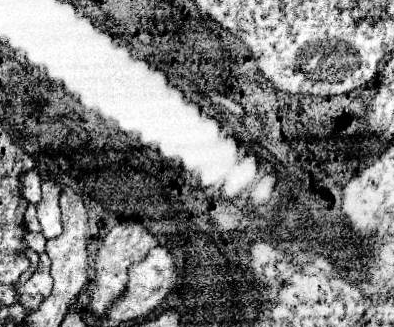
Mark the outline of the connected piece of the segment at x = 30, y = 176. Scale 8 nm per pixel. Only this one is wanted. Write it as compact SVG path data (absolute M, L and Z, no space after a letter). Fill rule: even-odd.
M37 169L27 171L25 175L21 175L21 193L29 203L39 203L41 199L41 177L37 173Z

